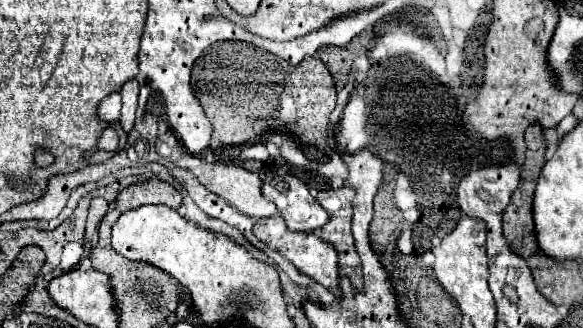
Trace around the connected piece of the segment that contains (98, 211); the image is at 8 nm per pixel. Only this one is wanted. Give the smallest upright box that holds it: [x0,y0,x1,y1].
[86,198,108,242]

